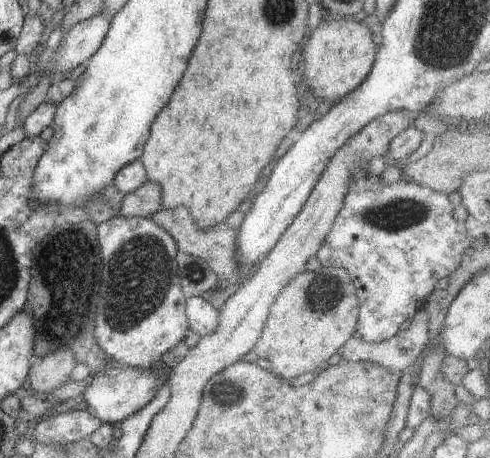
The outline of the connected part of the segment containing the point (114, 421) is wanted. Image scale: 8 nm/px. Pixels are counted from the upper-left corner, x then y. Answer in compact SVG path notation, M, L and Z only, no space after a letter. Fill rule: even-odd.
M161 364L162 369L157 371L143 371L140 367L114 366L97 374L92 383L83 392L89 410L94 413L102 423L117 426L125 418L132 416L144 408L163 385L169 384L169 374L172 367Z

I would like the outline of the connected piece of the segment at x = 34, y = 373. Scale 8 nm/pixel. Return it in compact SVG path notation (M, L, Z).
M59 348L48 356L34 357L26 378L27 387L30 391L42 392L42 396L47 394L52 398L54 390L70 380L77 361L69 348Z

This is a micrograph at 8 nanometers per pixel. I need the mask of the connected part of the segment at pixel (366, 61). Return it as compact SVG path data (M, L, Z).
M331 14L330 19L324 19L315 30L308 32L300 44L300 50L304 62L302 79L314 90L315 98L326 98L336 104L365 81L373 67L377 46L362 16L341 17Z

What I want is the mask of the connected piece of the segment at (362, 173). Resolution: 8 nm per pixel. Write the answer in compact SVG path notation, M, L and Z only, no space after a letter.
M366 163L355 168L334 224L315 256L322 267L340 267L348 271L359 302L356 335L369 343L381 343L396 336L401 331L400 324L410 321L423 308L439 279L450 277L458 270L462 254L474 242L465 224L452 217L454 206L447 195L406 178L393 183L384 182L379 176L369 175L367 168Z

